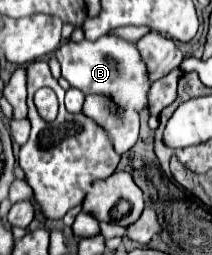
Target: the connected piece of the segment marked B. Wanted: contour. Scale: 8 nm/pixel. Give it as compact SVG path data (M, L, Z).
M101 36L99 40L83 40L83 42L63 42L55 52L61 64L61 76L83 94L107 94L121 108L141 110L147 106L147 90L149 78L147 68L135 48L135 44L125 42L117 36Z

